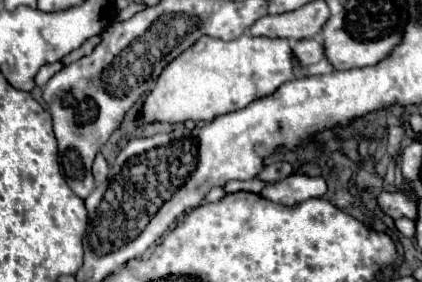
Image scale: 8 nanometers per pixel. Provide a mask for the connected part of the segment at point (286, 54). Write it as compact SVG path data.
M204 35L194 43L194 47L186 49L178 59L166 65L166 71L158 75L154 89L144 97L138 119L146 119L146 123L184 123L184 121L212 121L218 115L232 113L244 109L254 99L272 95L282 83L294 79L294 71L298 63L292 55L292 47L286 39L268 39L268 37L252 37L242 35L234 41L210 39Z

